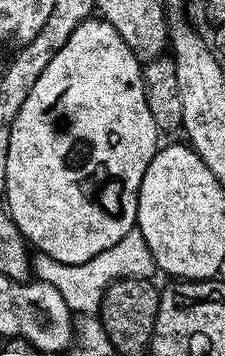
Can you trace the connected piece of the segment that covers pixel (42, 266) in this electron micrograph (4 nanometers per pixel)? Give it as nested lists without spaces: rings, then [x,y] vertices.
[[[138,229],[126,233],[126,237],[122,237],[122,241],[110,245],[110,249],[98,253],[98,257],[90,257],[90,261],[85,263],[78,265],[55,263],[49,255],[41,254],[37,254],[34,259],[35,278],[41,283],[54,285],[54,289],[58,289],[58,293],[62,293],[68,308],[80,317],[96,315],[99,312],[102,297],[108,286],[114,281],[119,279],[151,280],[156,274],[156,262],[150,253],[150,245],[146,245],[146,237],[142,237],[142,233]]]

